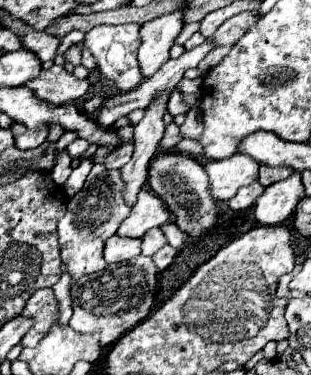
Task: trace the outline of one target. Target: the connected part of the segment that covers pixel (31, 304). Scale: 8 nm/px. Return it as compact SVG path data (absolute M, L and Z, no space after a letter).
M52 288L36 290L30 296L30 300L26 302L26 308L22 310L22 314L28 314L36 320L34 326L28 330L26 338L22 338L22 346L32 346L34 348L34 346L38 346L42 336L46 336L46 332L50 332L52 324L60 318L58 300L56 300Z

